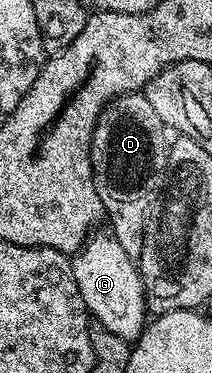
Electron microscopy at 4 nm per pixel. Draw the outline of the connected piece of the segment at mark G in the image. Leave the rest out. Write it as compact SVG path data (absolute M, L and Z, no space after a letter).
M109 231L97 232L73 253L76 286L80 290L80 298L84 298L86 311L97 323L112 330L112 334L133 342L145 331L148 323L142 275L138 273L137 263L130 260L128 254L124 254L120 242L116 242Z

